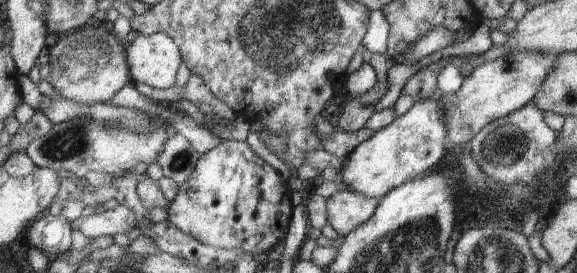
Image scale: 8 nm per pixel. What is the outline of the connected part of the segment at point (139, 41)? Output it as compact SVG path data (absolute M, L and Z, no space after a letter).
M137 34L129 37L127 62L134 84L142 82L154 88L170 88L176 84L183 57L171 36Z

